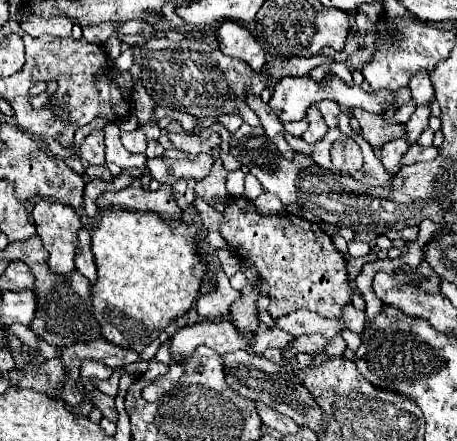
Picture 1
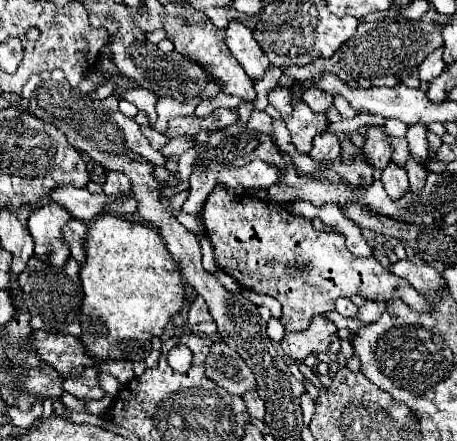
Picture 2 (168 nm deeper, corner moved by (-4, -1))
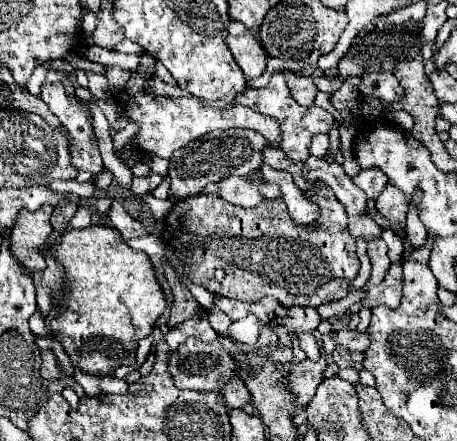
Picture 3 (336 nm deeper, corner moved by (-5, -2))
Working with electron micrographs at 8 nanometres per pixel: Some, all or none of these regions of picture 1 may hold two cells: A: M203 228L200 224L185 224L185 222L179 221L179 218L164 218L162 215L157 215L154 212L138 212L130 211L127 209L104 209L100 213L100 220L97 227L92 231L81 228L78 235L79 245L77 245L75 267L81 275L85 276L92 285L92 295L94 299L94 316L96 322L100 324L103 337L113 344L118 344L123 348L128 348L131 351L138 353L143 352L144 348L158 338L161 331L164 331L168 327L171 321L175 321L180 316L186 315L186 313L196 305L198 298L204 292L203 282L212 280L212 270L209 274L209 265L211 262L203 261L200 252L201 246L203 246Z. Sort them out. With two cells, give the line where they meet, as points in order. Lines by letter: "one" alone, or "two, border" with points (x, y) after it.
A: two, border (91, 231), (90, 250), (93, 254), (97, 276), (93, 285)

